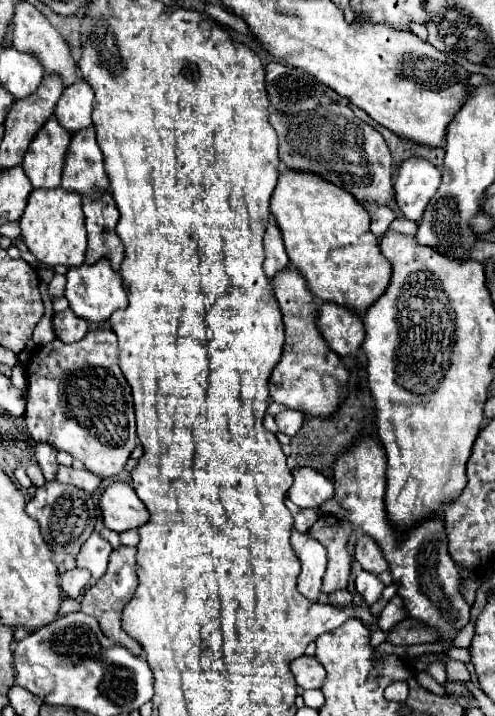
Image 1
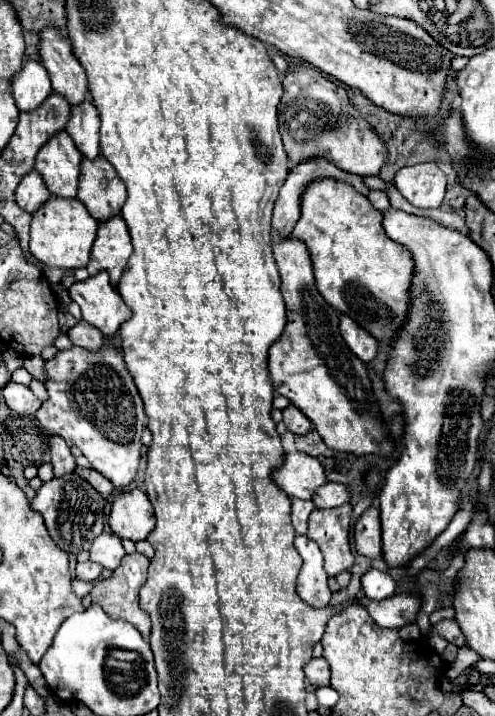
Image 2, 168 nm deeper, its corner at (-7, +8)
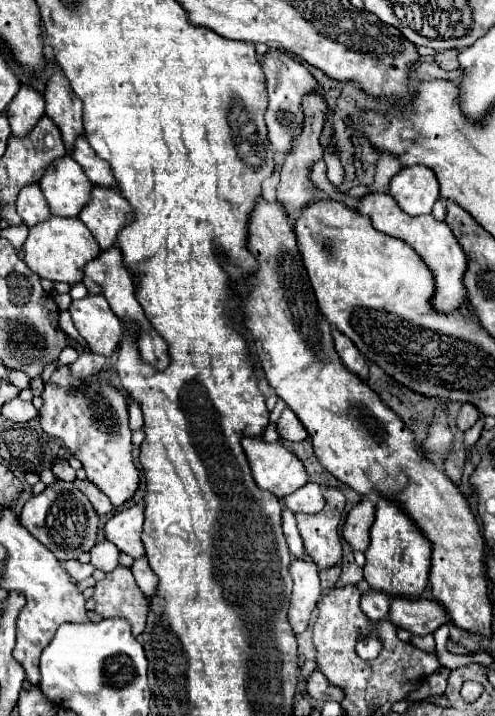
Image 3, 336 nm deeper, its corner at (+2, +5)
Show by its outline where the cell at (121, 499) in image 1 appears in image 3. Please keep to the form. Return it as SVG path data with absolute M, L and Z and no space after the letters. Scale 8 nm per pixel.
M133 505L123 509L121 513L113 515L105 525L105 537L119 547L121 553L139 559L145 555L141 543L141 529L143 529L143 509Z

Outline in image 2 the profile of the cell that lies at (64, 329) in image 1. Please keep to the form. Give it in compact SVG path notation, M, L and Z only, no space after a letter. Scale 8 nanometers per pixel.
M80 320L78 324L74 324L70 330L68 330L68 338L72 340L72 344L76 346L82 346L82 348L88 348L88 350L98 350L104 342L104 336L98 328L94 328L92 324L88 324L86 320Z

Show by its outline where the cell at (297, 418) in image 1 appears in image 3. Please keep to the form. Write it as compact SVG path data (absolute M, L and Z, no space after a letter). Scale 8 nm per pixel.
M289 407L283 409L283 413L277 421L277 431L279 431L279 437L289 443L299 443L309 437L307 429L303 427L303 423L297 419L297 415Z

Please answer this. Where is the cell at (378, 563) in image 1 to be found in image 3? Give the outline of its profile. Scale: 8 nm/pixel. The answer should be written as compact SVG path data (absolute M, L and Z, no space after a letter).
M369 499L359 501L347 515L343 525L343 537L355 551L365 551L369 547L369 529L375 521L375 503Z

